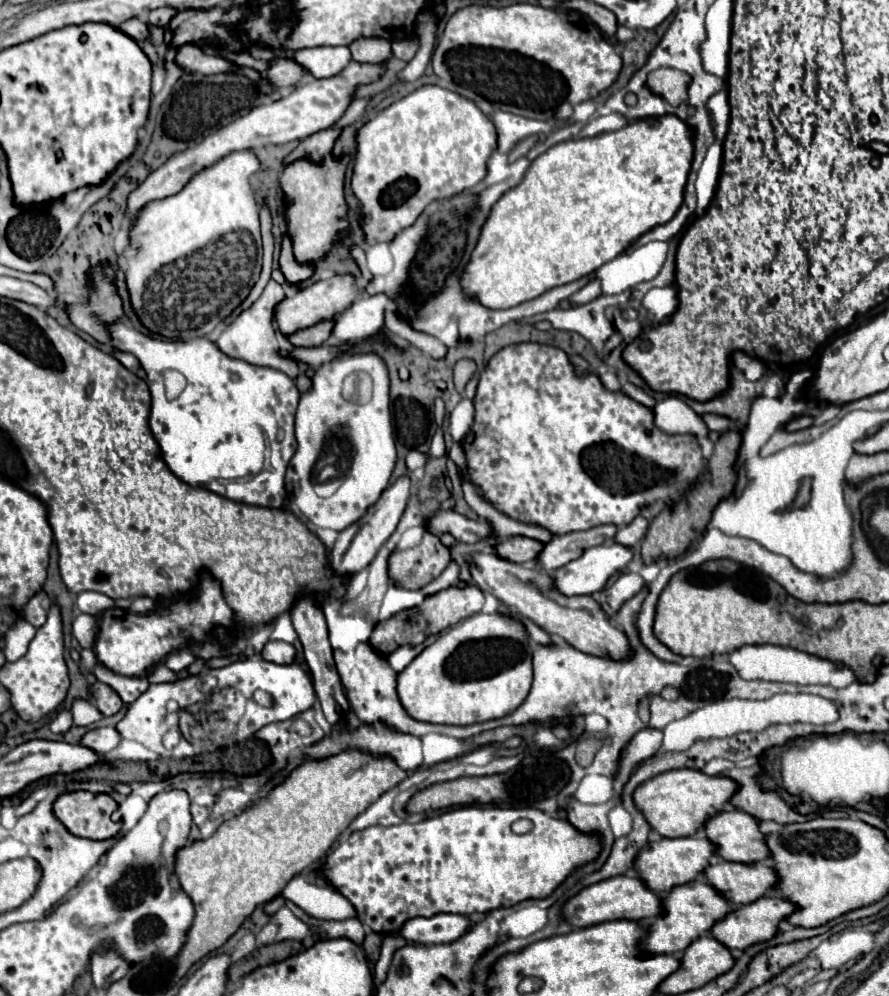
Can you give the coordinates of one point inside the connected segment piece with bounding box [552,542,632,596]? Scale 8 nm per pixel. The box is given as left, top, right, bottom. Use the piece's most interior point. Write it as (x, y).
(588, 574)

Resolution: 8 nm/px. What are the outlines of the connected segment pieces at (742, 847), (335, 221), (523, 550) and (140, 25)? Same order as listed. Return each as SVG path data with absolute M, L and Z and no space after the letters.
M740 810L718 812L704 822L704 832L706 832L706 838L714 844L714 854L720 856L722 860L756 862L756 860L766 860L770 854L764 842L764 834L758 830L758 820L746 812L740 812Z
M326 158L322 164L312 164L310 160L296 160L288 164L282 172L280 186L284 196L288 198L288 208L286 208L286 218L288 218L288 234L294 244L294 256L298 262L318 262L330 246L342 236L342 230L348 228L344 216L346 216L346 202L344 202L344 170L346 170L348 160L340 158Z
M512 536L508 540L498 542L494 548L496 548L496 554L500 558L522 564L522 562L534 560L536 554L540 552L542 544L538 540L532 540L532 538L526 538L526 536Z
M130 18L128 22L120 24L118 30L124 32L124 34L128 34L130 38L134 38L136 42L142 42L142 40L148 40L150 38L148 24L144 20L140 20L140 18Z

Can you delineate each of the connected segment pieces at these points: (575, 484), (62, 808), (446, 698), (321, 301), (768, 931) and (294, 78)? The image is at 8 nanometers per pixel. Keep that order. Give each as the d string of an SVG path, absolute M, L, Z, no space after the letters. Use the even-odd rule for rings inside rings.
M532 342L512 344L512 346L506 346L500 352L496 352L490 358L484 372L480 374L476 396L474 396L474 408L476 408L474 424L468 432L468 436L462 440L470 482L502 514L506 514L514 520L526 522L526 524L542 526L552 534L568 534L574 530L588 530L588 528L594 528L600 524L616 524L616 526L628 524L634 516L638 516L642 506L650 506L656 500L664 500L664 502L676 500L684 490L688 490L694 484L694 480L702 474L702 470L706 466L706 460L702 458L700 446L692 434L682 434L682 436L664 434L660 428L654 426L654 414L650 408L638 404L636 400L632 400L630 396L626 396L622 392L606 390L596 374L588 374L584 378L574 376L568 354L562 352L560 348L546 346L546 344L532 344Z
M68 792L60 794L54 802L54 814L74 834L90 840L114 838L122 822L112 820L112 812L118 810L118 802L108 794L92 792Z
M474 614L462 626L450 628L426 646L410 666L398 674L398 696L406 712L422 722L466 726L502 718L514 712L530 692L532 684L532 646L526 640L524 626L502 614Z
M348 274L334 276L332 280L320 280L318 284L316 282L308 284L294 296L288 296L280 304L276 304L276 328L280 330L280 334L290 336L292 332L314 326L320 320L334 318L340 310L346 310L356 300L358 294L360 294L360 288L356 286L356 280Z
M762 896L758 900L754 900L752 904L746 904L744 908L736 908L732 912L728 912L722 920L718 920L710 934L712 938L716 938L720 944L724 944L726 948L738 948L738 950L744 950L748 948L750 944L756 944L756 942L764 942L764 940L770 940L774 934L776 934L776 928L778 928L778 922L784 920L788 914L792 914L794 906L784 900L784 898L776 898L776 896Z
M276 58L274 64L268 68L268 78L272 86L296 86L302 80L302 76L302 66L284 58Z

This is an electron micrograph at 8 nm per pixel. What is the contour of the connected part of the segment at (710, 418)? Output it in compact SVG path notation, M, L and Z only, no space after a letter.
M705 414L702 416L702 420L711 431L723 433L731 428L728 419L715 414Z

